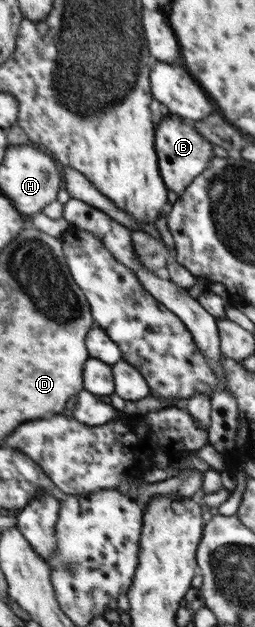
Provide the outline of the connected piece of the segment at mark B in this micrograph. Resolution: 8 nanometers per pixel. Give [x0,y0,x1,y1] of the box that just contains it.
[155,115,215,195]

